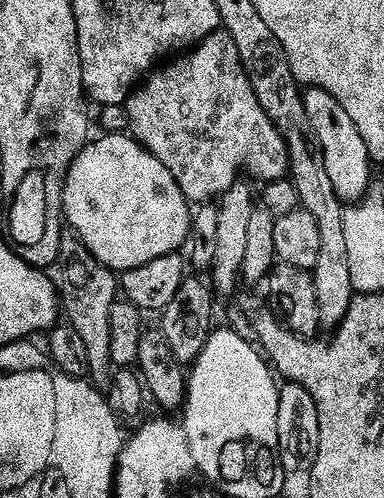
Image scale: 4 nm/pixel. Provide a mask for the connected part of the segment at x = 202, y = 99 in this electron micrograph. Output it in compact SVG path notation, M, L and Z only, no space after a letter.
M226 31L210 33L186 55L176 57L179 58L172 65L156 68L128 97L126 108L130 136L152 157L161 159L191 203L214 202L244 175L259 183L284 180L289 173L285 139L281 139L277 127L269 115L265 115L265 107L257 103L241 55L237 55L237 43L233 43L230 35Z

